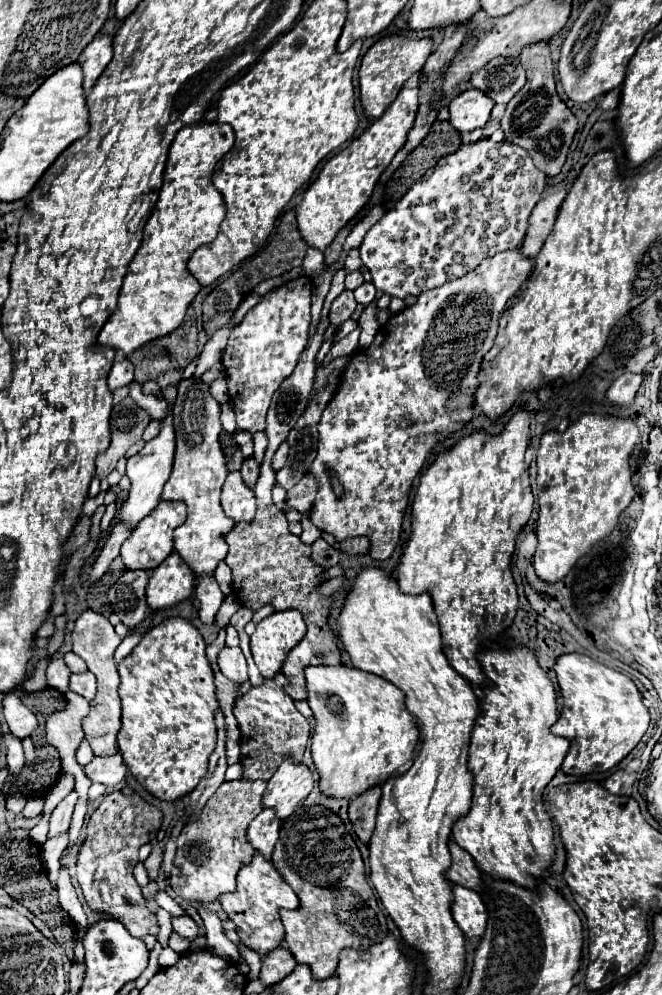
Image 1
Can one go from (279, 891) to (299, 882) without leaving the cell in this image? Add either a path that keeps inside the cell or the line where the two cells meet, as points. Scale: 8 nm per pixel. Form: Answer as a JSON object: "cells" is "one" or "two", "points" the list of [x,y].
{"cells":"two","points":[[278,871],[288,883],[288,886],[294,890],[296,896],[300,899],[300,904]]}

